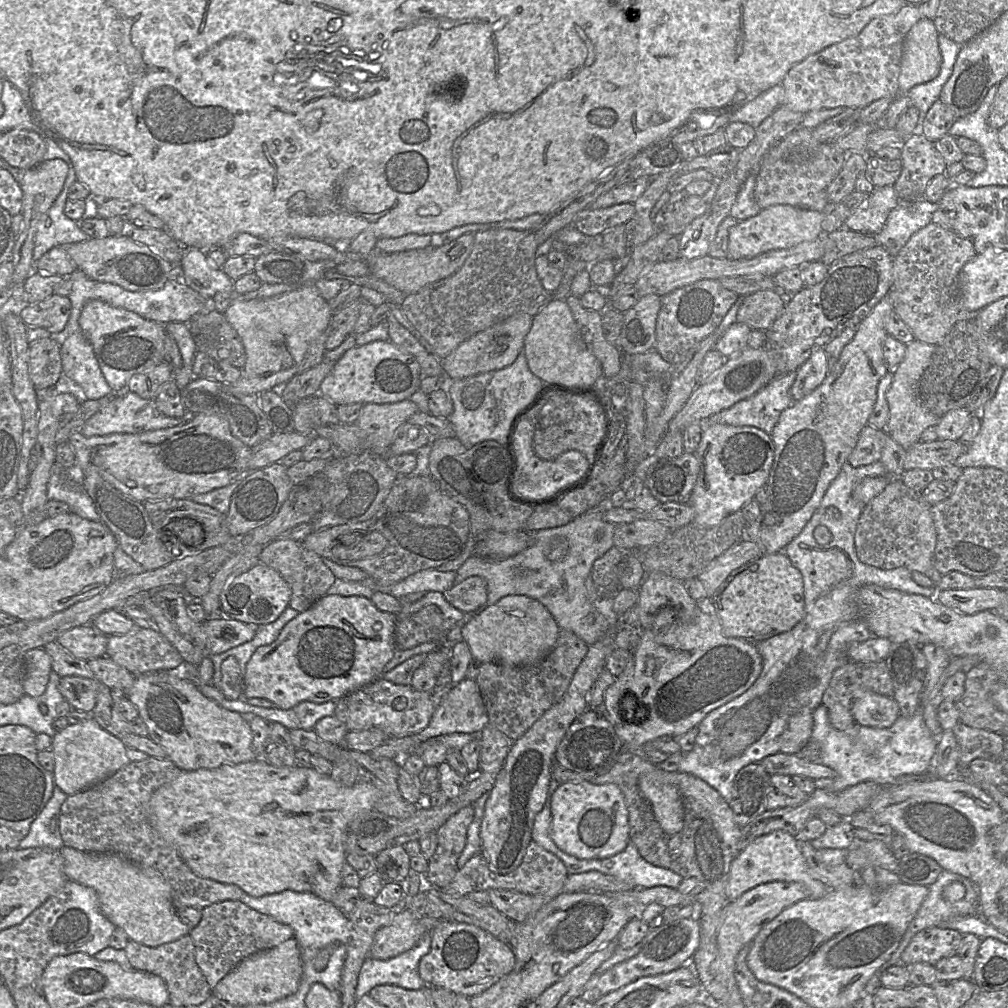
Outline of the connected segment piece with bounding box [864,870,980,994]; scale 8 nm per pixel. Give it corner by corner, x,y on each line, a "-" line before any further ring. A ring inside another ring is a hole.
943,870
941,874
939,875
938,879
929,886
929,893
927,897
924,899
924,901
922,902
915,917
908,925
907,930
905,934
903,935
898,948
892,953
890,958
876,970
873,976
869,979
869,981
867,982
865,986
864,994
867,994
867,993
874,994
875,991
881,986
880,979
881,979
882,973
889,967
901,963
901,960
900,960
901,954
903,953
903,951
905,950
905,948
907,947
907,945
909,944
909,942
911,941
911,939
913,938
915,934
917,934
919,931
928,927
941,926
953,918
964,917
969,915
980,915
980,895
977,890
977,887
968,878
960,874
-
953,882
960,882
966,888
966,895
960,901
950,902
946,900
943,896
944,888

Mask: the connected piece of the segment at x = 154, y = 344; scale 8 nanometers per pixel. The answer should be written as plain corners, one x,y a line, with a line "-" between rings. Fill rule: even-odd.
89,300
82,308
79,325
91,343
100,369
113,391
124,392
129,379
164,361
165,325
102,300

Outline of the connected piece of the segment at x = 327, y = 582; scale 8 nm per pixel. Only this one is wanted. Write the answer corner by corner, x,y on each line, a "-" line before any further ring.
280,537
265,545
259,555
259,562
276,570
286,581
291,589
289,606
298,613
306,611
326,595
336,579
320,556
306,549
302,542
290,538

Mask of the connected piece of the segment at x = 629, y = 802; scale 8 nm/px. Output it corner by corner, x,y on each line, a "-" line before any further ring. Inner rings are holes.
624,749
616,758
609,771
595,777
581,775
563,768
554,762
551,778
559,784
565,782
589,781
594,784
616,784
622,791
628,810
630,841
634,843
639,854
647,862
674,871
683,878
696,878
703,884
703,891
696,896
699,902
700,944
692,956
691,966
703,988
716,1000
721,1001
725,987
716,980
712,972
712,964
717,957
717,935
720,927
722,910
730,902
726,895
731,862
740,853
738,841
741,834
730,804
711,786
700,778
679,771
668,772
648,762
638,751
-
641,775
651,777
659,783
675,785
683,799
684,826
677,834
669,835
663,831
649,803
639,790
638,781

